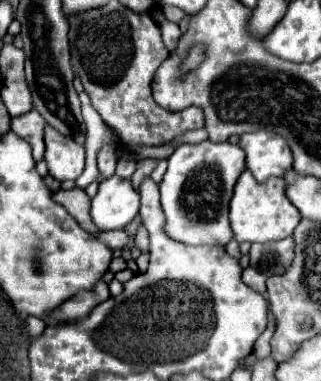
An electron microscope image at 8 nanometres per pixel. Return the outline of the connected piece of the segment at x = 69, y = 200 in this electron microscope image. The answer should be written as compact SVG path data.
M74 188L74 190L68 190L68 192L58 190L58 192L54 192L54 198L76 218L76 222L84 230L88 230L90 234L100 232L100 228L96 228L96 224L90 218L90 196L84 190L80 190L80 188Z

